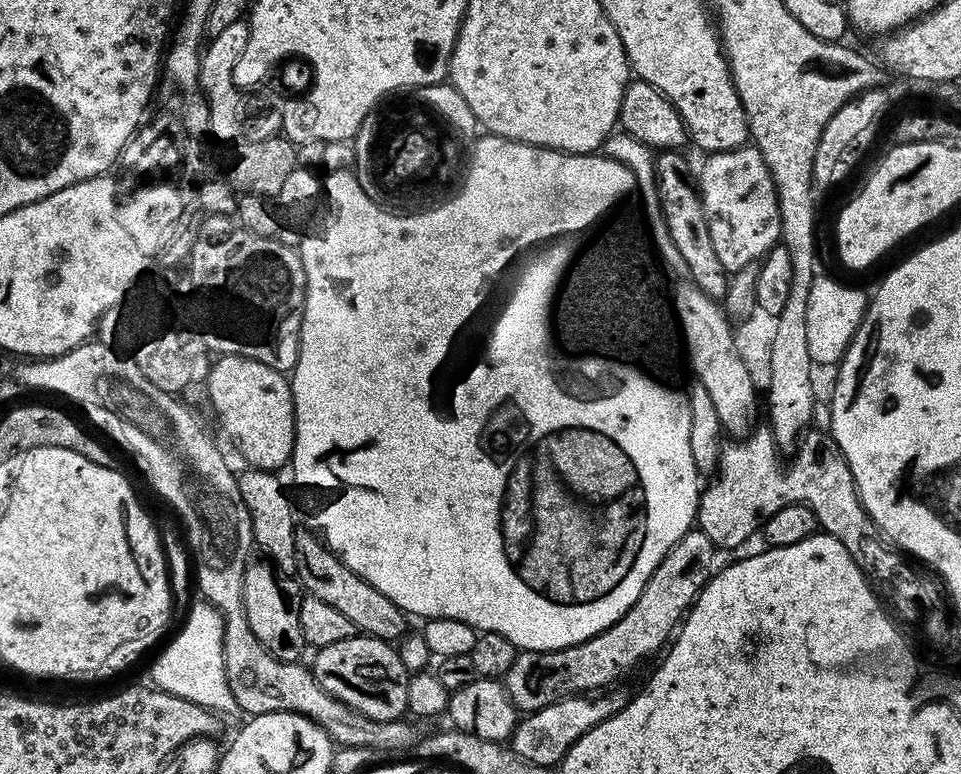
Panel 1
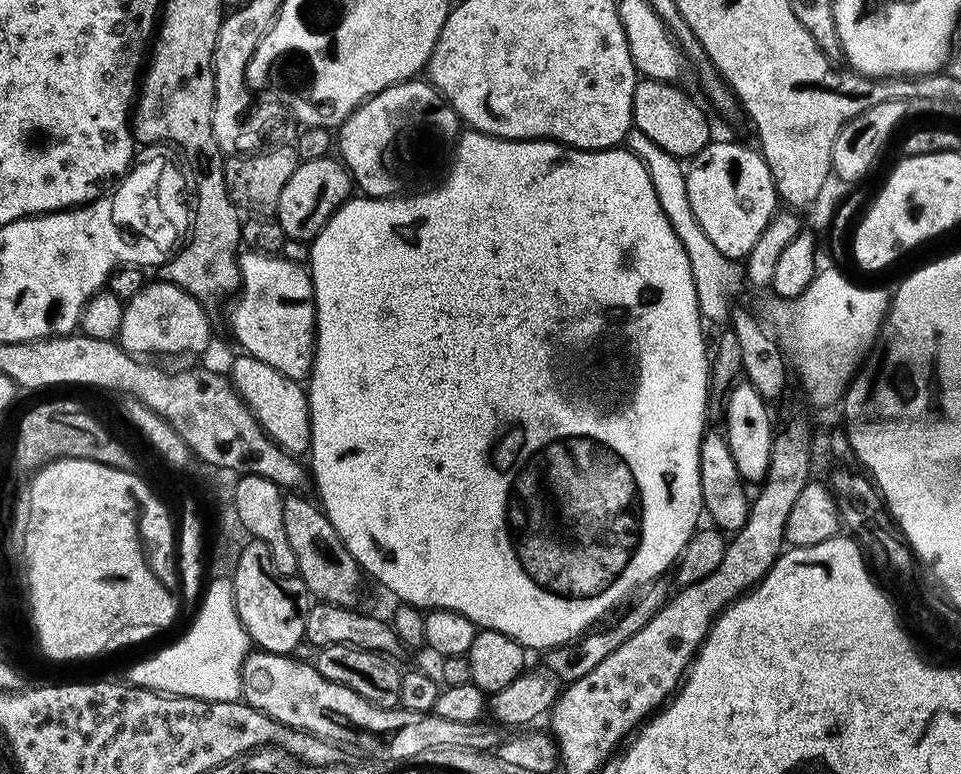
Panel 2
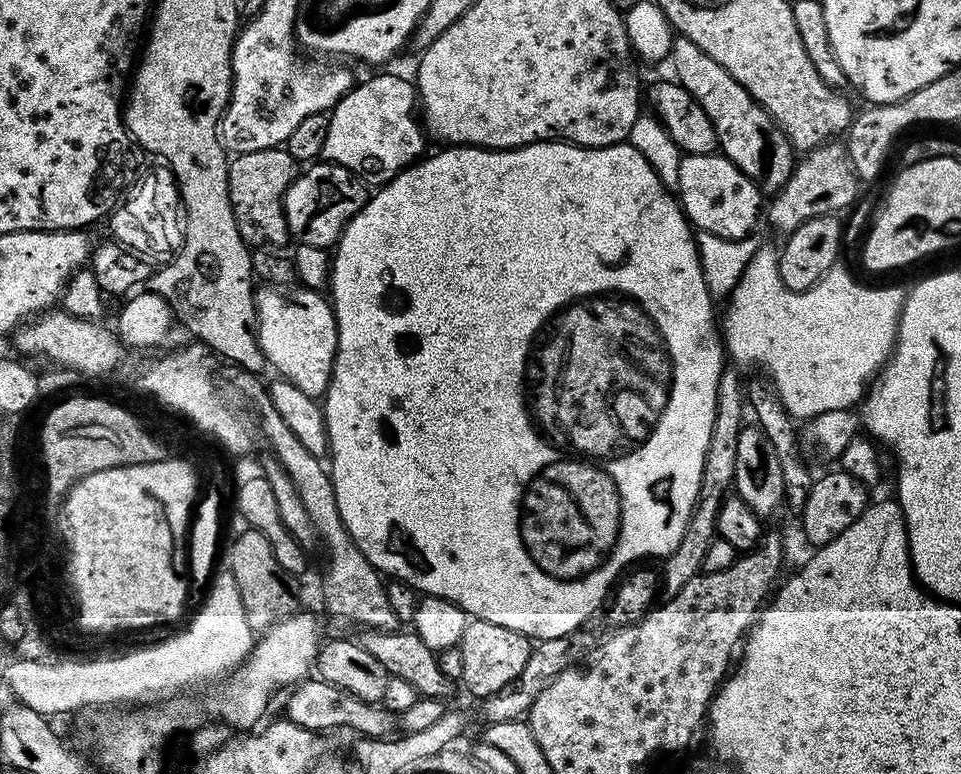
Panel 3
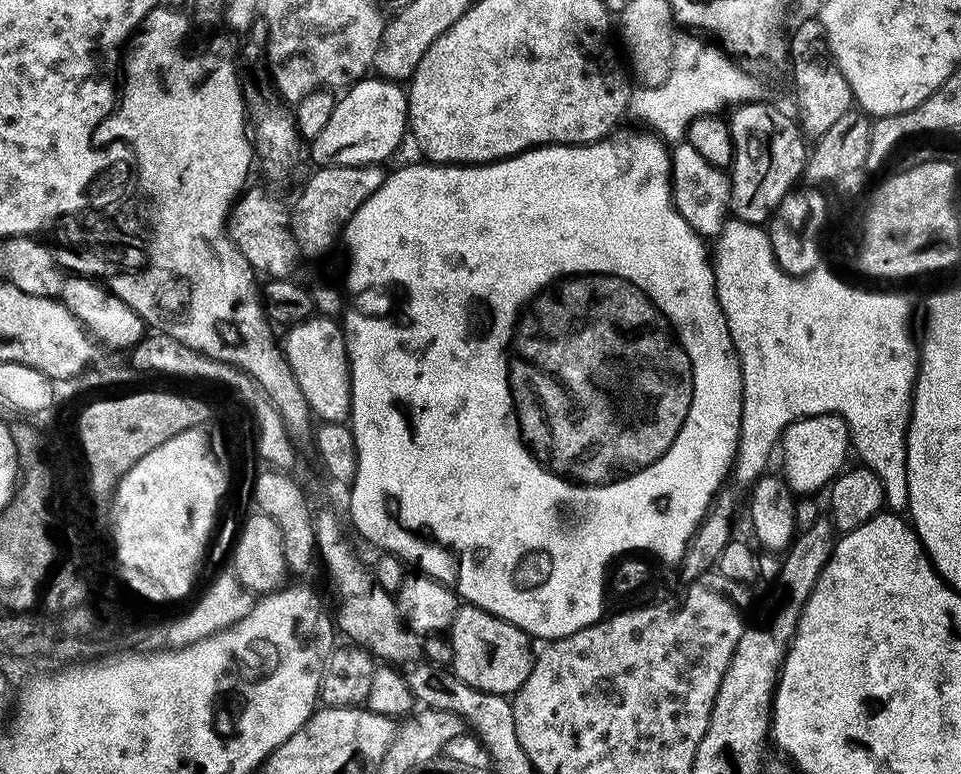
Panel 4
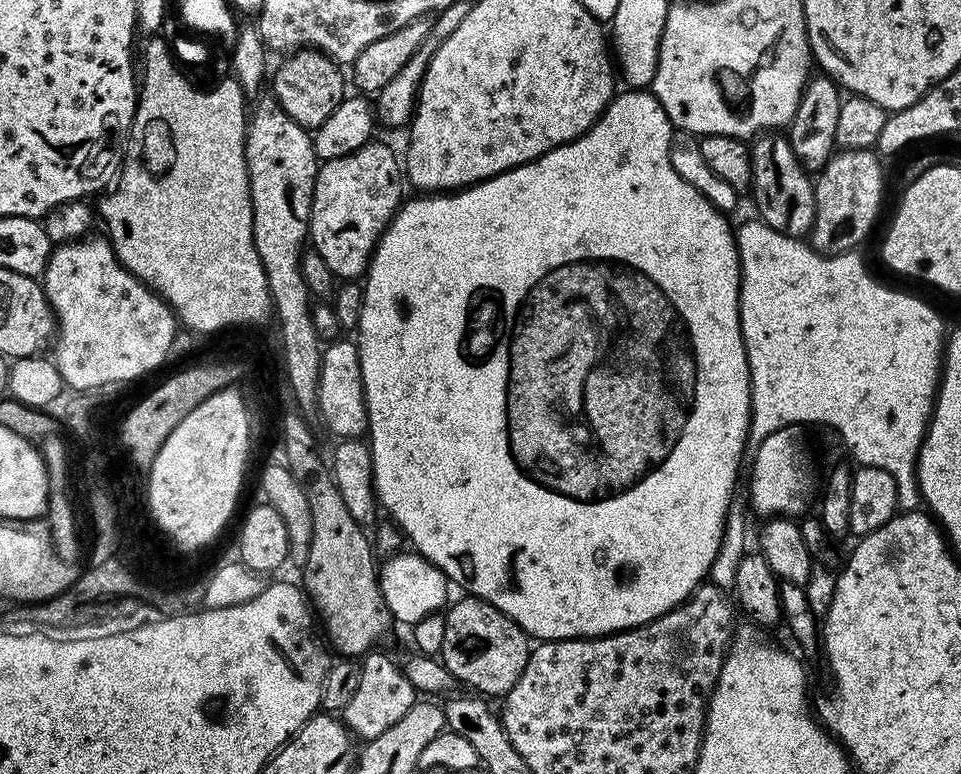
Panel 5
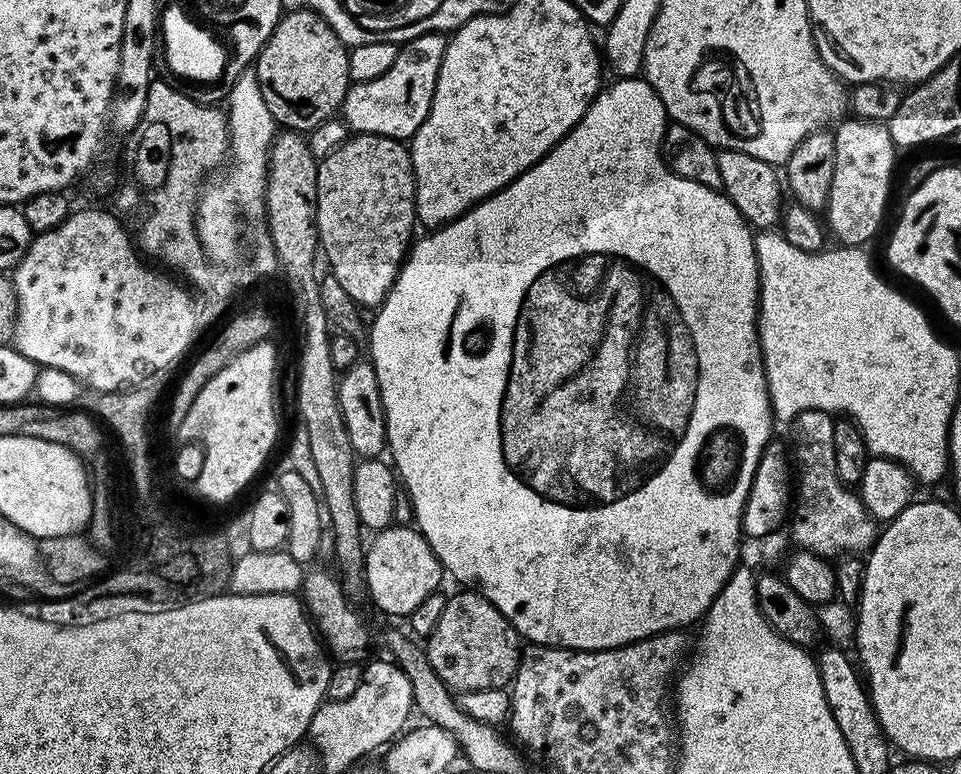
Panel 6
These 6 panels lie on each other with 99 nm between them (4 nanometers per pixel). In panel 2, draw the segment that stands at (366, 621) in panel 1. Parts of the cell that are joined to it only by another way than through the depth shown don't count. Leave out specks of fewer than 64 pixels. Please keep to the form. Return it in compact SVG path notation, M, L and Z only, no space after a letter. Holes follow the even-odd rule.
M288 494L282 506L282 523L286 539L290 541L290 550L294 550L296 575L317 601L356 608L360 600L362 569L350 550L346 550L338 530L334 530L330 518L326 518L324 509L319 503L309 500L303 500L300 494Z

